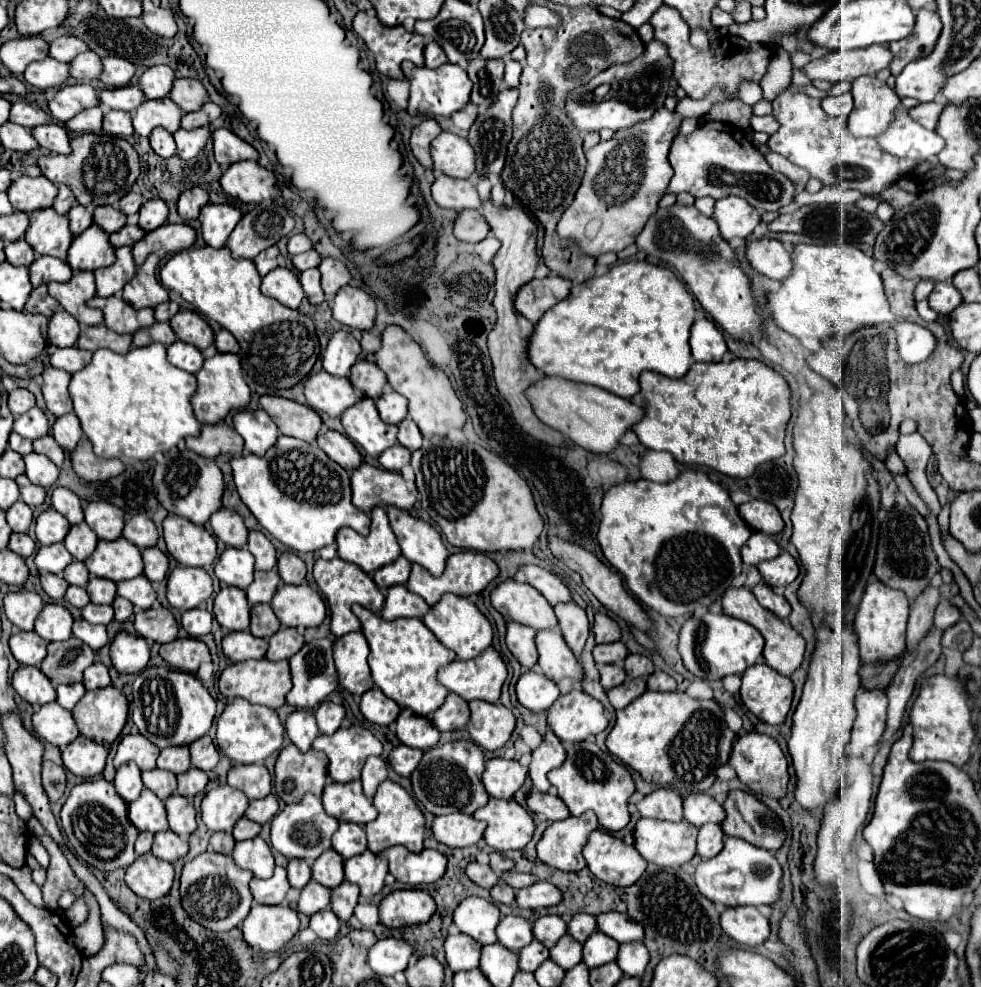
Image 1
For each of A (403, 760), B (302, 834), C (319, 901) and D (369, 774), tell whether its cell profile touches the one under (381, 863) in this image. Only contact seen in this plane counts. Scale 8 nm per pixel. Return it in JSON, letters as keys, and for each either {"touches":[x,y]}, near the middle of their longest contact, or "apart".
{"A":"apart","B":"apart","C":"apart","D":"apart"}

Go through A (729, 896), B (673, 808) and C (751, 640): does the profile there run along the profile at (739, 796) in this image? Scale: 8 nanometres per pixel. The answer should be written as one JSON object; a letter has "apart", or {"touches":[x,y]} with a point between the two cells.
{"A":{"touches":[750,843]},"B":"apart","C":"apart"}

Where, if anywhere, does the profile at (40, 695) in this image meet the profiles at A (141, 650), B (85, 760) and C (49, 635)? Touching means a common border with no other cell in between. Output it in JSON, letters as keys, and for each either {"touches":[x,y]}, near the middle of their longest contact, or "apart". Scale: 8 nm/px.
{"A":"apart","B":"apart","C":"apart"}

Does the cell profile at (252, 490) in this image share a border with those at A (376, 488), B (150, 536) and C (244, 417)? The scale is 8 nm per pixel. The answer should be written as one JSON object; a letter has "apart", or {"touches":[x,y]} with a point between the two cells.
{"A":{"touches":[351,496]},"B":"apart","C":{"touches":[266,451]}}

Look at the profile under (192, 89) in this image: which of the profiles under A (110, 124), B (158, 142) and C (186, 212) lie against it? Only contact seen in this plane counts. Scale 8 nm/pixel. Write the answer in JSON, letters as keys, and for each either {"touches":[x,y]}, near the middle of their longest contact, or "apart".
{"A":"apart","B":"apart","C":"apart"}

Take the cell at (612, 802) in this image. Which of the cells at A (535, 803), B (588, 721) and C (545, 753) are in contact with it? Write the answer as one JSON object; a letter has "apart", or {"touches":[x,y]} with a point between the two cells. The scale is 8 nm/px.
{"A":{"touches":[563,802]},"B":{"touches":[580,741]},"C":{"touches":[555,768]}}

